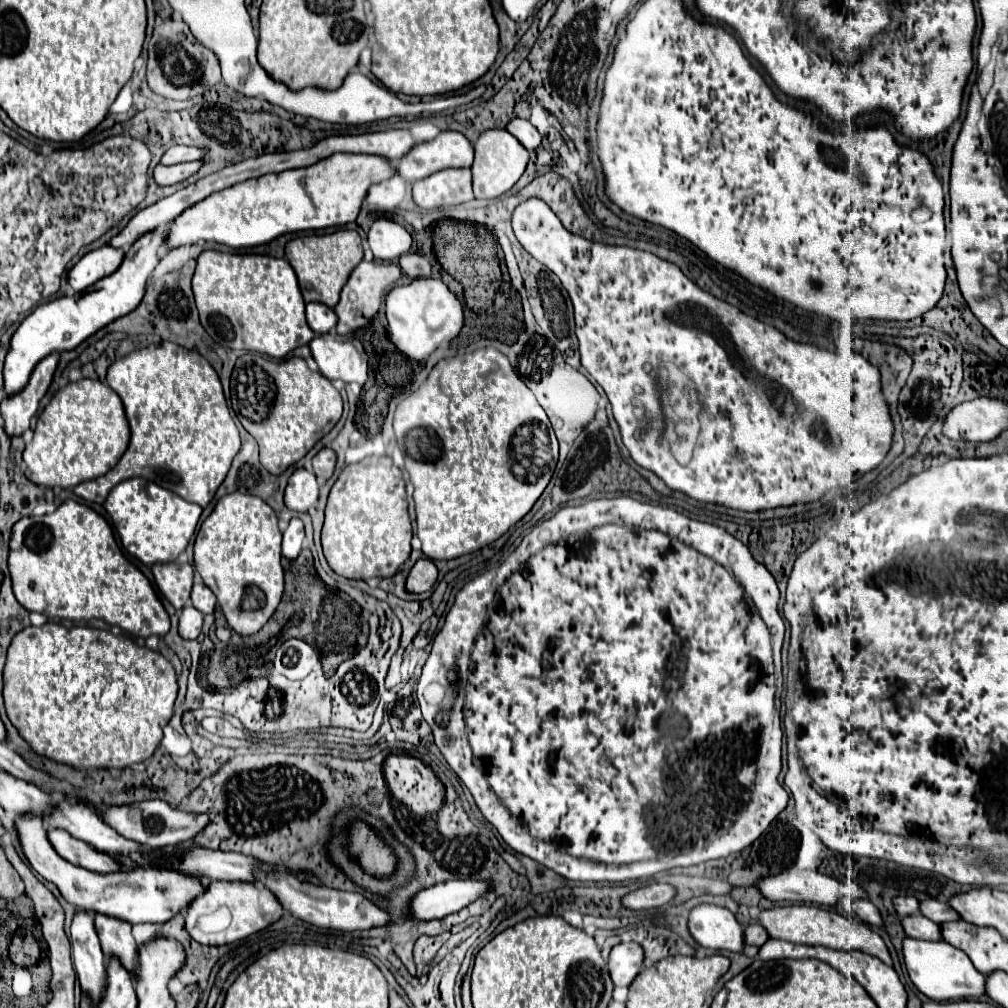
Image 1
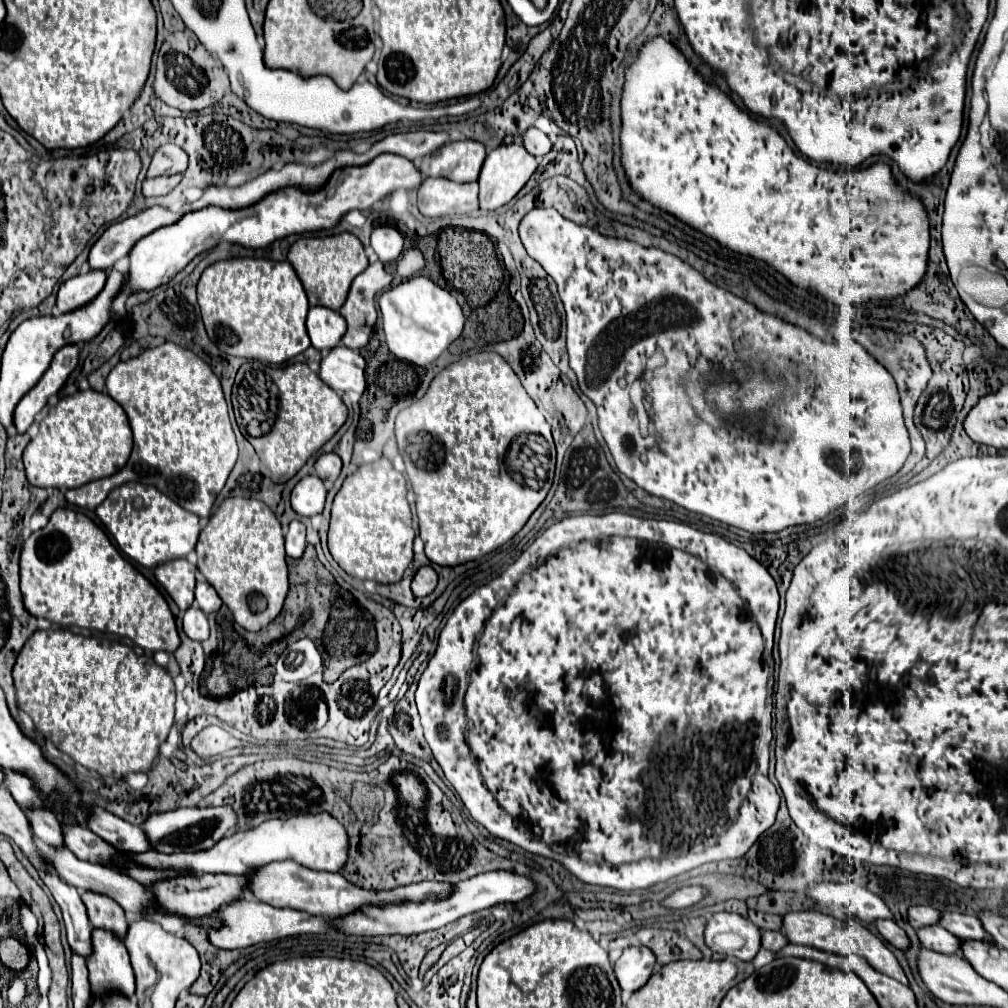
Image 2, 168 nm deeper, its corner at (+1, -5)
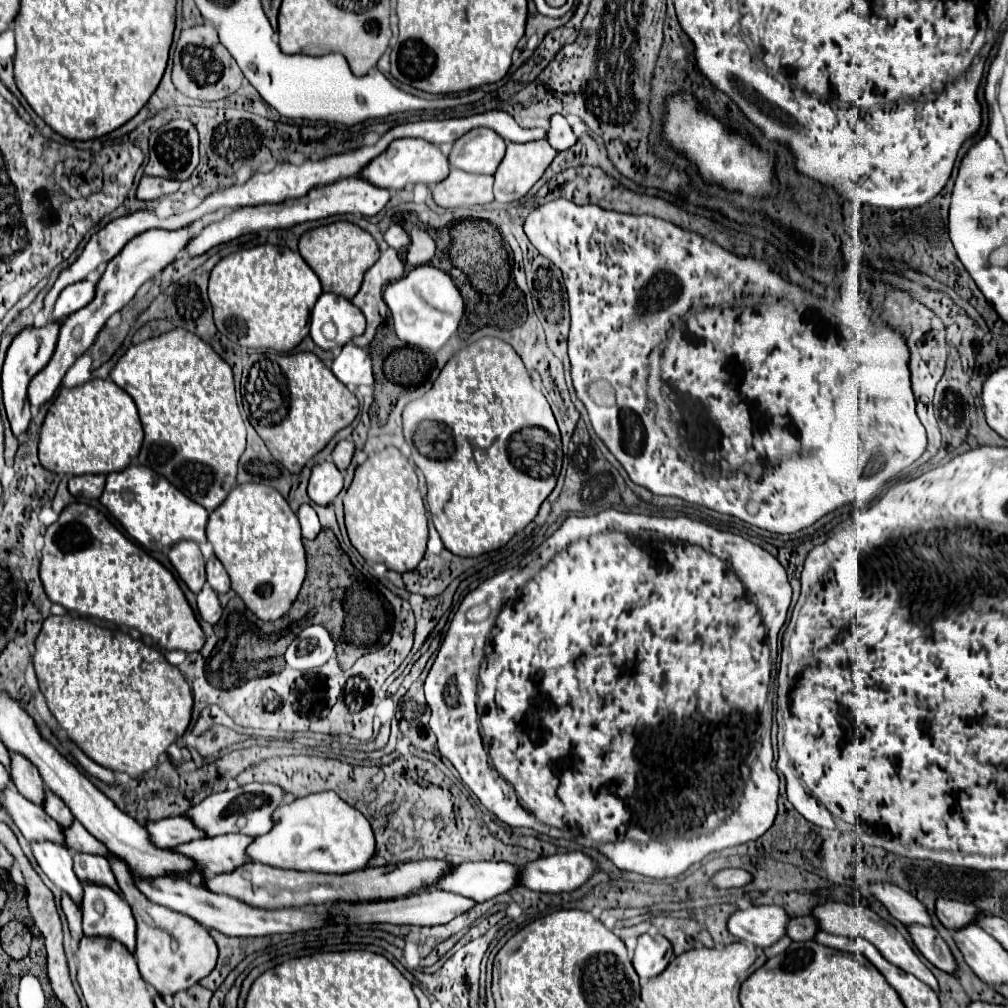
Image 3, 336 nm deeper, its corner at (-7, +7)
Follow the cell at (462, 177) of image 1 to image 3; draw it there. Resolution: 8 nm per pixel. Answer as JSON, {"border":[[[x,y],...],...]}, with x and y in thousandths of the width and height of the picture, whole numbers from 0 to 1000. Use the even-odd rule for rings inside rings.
{"border":[[[448,167],[442,179],[431,183],[429,196],[438,206],[482,202],[490,198],[488,181],[488,175],[474,175]]]}

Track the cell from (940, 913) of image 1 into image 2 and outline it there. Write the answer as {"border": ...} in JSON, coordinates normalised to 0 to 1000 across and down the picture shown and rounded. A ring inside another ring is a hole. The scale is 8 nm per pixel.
{"border":[[[938,905],[933,913],[933,919],[937,919],[940,925],[950,929],[952,933],[970,933],[970,935],[986,935],[984,929],[976,923],[974,915],[970,909],[960,909],[960,907],[948,907],[948,905]]]}

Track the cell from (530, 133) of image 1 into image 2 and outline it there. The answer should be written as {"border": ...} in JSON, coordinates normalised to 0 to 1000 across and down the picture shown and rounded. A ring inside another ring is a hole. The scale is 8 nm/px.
{"border":[[[524,127],[522,135],[520,135],[520,147],[522,147],[528,155],[536,157],[536,155],[542,155],[542,153],[548,149],[548,141],[546,141],[546,137],[544,137],[538,129],[534,129],[534,127]]]}

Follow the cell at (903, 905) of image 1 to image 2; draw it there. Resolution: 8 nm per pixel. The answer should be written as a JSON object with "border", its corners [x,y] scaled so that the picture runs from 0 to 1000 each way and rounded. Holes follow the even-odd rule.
{"border":[[[907,899],[901,903],[901,913],[903,917],[913,923],[917,919],[925,919],[925,917],[931,917],[933,913],[933,905],[923,901],[923,899]]]}

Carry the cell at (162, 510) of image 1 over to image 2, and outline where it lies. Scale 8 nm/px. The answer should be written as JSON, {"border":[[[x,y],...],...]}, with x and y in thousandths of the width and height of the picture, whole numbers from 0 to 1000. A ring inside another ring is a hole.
{"border":[[[125,478],[113,484],[107,494],[95,504],[95,512],[113,532],[117,544],[133,558],[155,563],[173,554],[183,554],[192,546],[198,530],[198,514],[179,504],[173,496],[157,488],[153,482]]]}

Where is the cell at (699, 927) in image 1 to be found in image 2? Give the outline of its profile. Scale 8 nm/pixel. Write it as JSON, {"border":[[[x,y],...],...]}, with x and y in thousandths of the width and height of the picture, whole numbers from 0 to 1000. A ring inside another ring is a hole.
{"border":[[[712,905],[702,913],[702,919],[700,919],[702,940],[714,946],[720,946],[720,948],[730,948],[732,952],[746,952],[754,942],[754,933],[756,933],[756,923],[744,913],[736,911],[734,907]]]}

